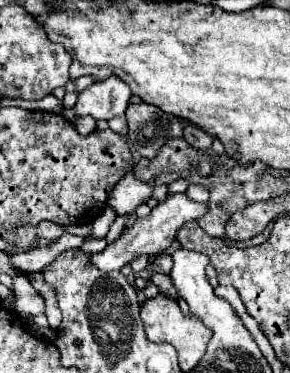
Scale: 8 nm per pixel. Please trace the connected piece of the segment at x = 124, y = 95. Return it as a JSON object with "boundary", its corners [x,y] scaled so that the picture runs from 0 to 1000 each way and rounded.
{"boundary":[[[383,201],[362,217],[321,223],[321,233],[300,233],[272,249],[266,282],[245,292],[224,292],[217,308],[238,319],[314,308],[321,319],[390,319],[403,308],[424,308],[452,265],[452,239],[431,217]]]}

